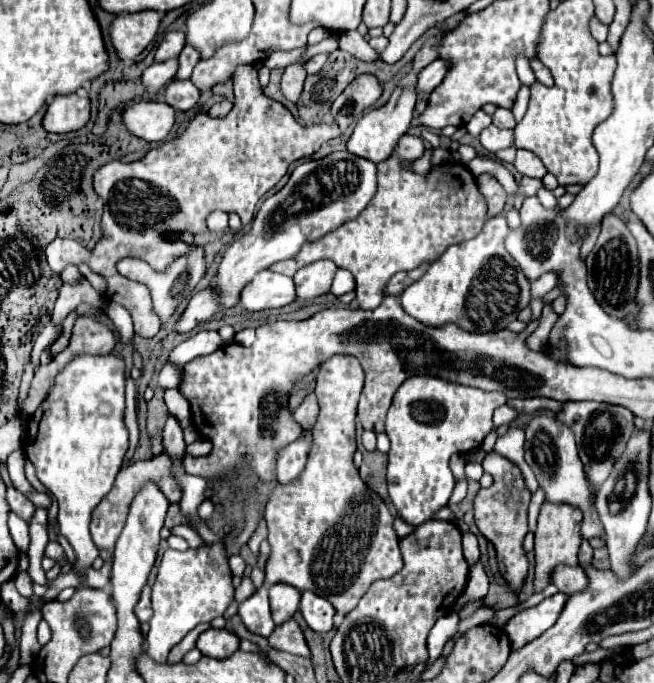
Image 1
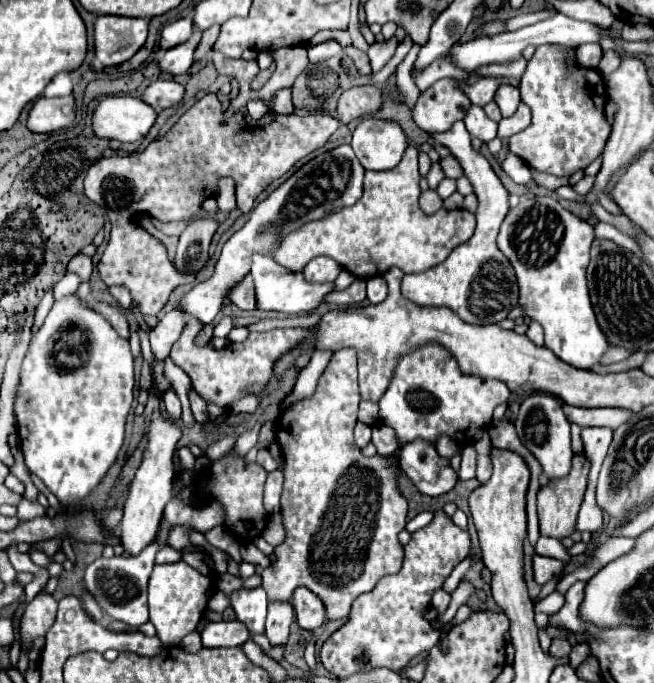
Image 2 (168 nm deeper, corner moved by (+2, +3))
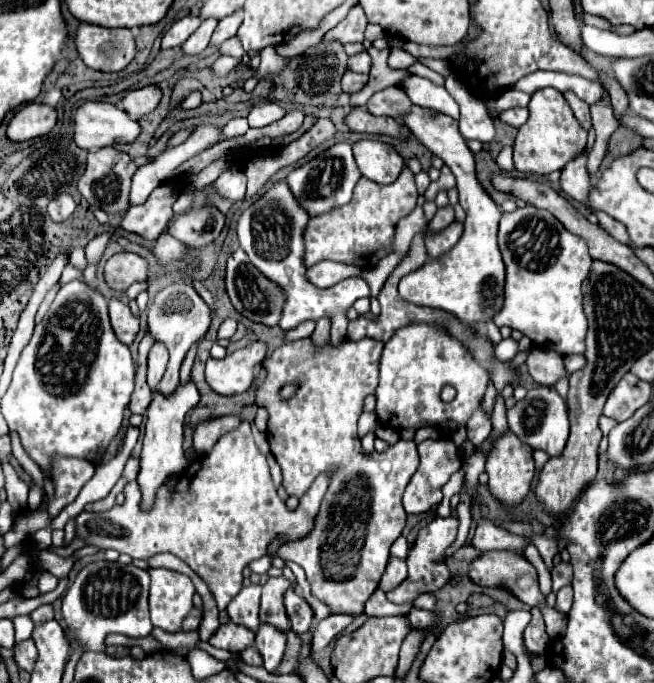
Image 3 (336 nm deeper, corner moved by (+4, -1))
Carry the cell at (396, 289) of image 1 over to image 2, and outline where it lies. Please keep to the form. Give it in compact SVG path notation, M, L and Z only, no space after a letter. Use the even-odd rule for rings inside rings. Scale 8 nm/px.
M383 277L367 279L367 299L371 303L381 303L387 297L387 283Z

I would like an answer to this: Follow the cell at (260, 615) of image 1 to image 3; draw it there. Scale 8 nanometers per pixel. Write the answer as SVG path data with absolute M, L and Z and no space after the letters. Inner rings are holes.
M261 585L243 587L239 595L233 597L233 601L227 605L231 621L255 631L259 627L259 597L261 597Z

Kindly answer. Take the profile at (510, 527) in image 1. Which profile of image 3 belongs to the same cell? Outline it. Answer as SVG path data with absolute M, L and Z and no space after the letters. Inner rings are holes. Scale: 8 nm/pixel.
M505 431L501 437L495 437L491 441L491 449L487 453L487 461L485 461L485 471L489 475L489 489L491 495L501 499L507 505L515 505L521 503L525 499L525 495L529 493L533 475L535 475L535 461L533 461L533 449L527 447L527 443L523 443L521 439L517 439L517 435L513 431Z

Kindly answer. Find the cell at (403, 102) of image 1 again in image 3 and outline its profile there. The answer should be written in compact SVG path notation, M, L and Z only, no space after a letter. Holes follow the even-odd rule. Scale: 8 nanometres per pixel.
M363 139L355 143L353 155L363 177L379 185L393 183L405 167L405 161L397 155L397 151L391 145L379 143L379 141Z

